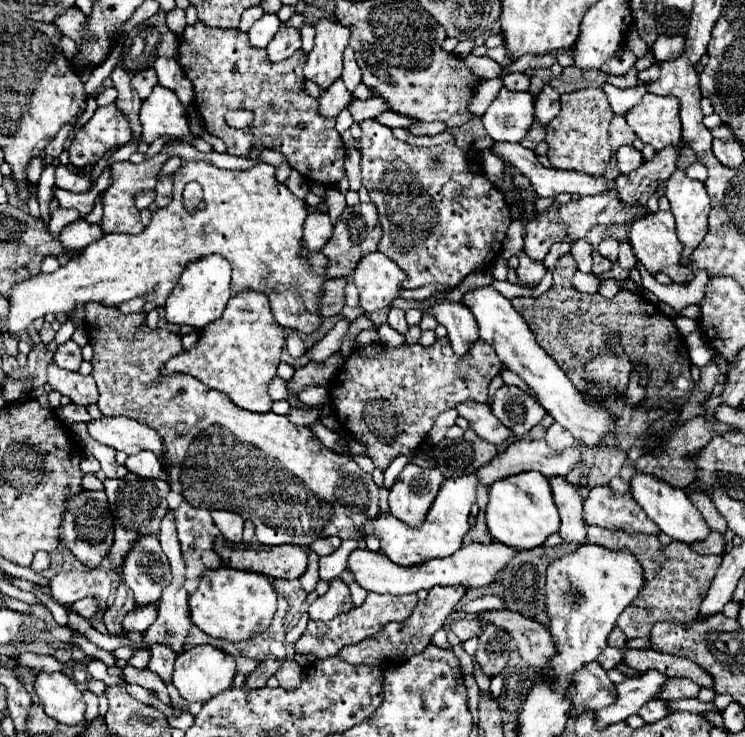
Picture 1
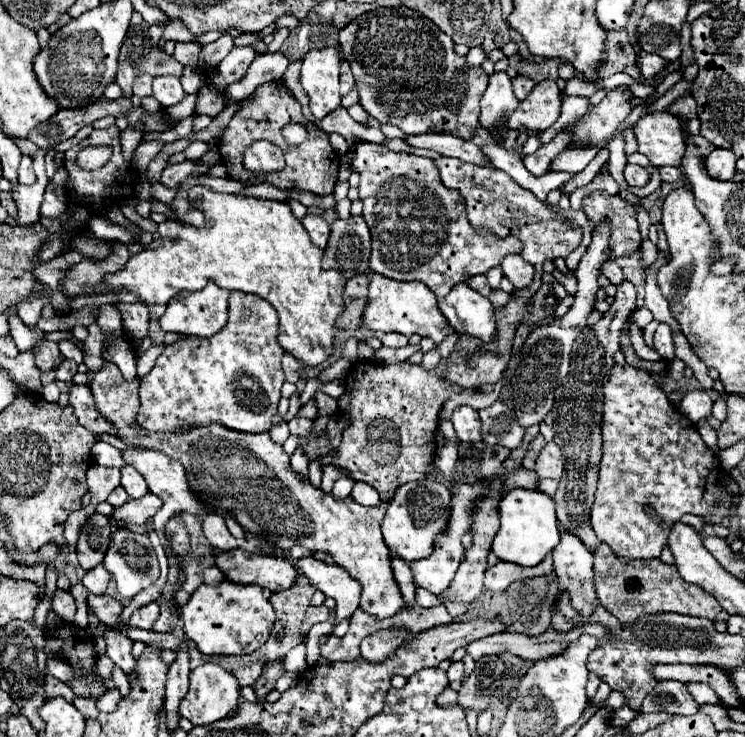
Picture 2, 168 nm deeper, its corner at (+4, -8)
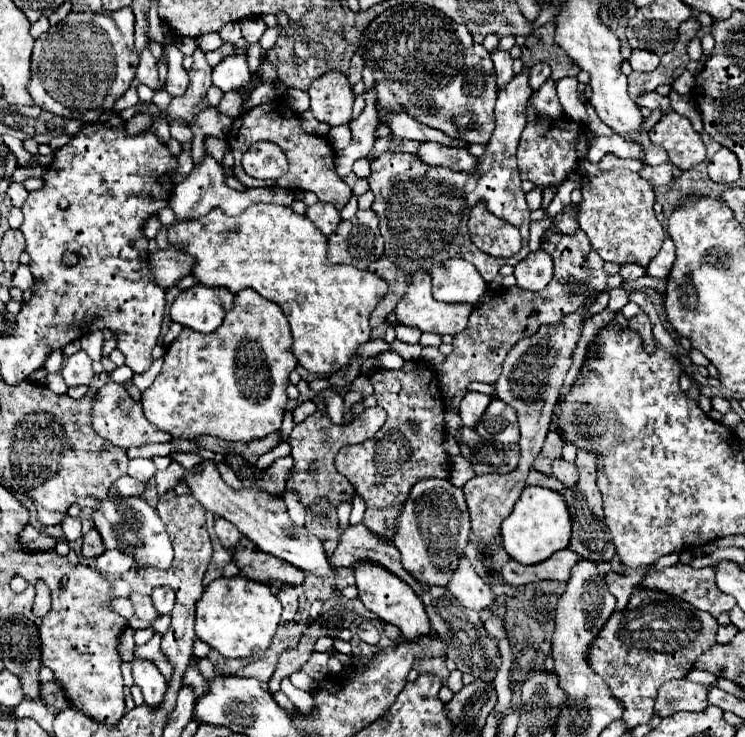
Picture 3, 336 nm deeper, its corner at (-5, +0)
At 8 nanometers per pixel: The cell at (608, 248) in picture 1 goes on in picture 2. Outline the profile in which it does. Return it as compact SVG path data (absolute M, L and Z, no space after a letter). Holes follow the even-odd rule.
M606 260L606 262L602 264L602 274L606 274L606 276L608 276L608 280L610 280L612 284L620 284L620 282L624 280L622 268L620 268L618 264L612 264L610 260Z

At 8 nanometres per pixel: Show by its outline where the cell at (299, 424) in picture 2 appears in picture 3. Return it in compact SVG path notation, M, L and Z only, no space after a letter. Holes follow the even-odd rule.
M375 406L375 408L367 408L357 420L353 420L351 424L333 424L327 412L315 410L309 418L305 418L301 424L297 424L289 436L289 446L291 446L291 456L293 456L293 466L289 470L289 478L285 482L287 490L295 490L299 496L299 502L309 510L311 504L315 504L315 500L327 498L331 500L331 504L335 504L335 508L341 502L353 502L355 490L351 488L349 480L339 474L333 466L333 460L337 456L337 452L347 446L347 444L359 444L365 442L369 438L375 436L375 432L385 424L385 412L383 408Z

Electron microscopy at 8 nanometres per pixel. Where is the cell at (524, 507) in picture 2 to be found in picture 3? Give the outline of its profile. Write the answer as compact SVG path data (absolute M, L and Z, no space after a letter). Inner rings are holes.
M527 486L521 492L513 512L503 520L501 538L507 554L525 566L539 564L547 560L551 554L565 550L571 538L571 516L563 496L541 486Z

